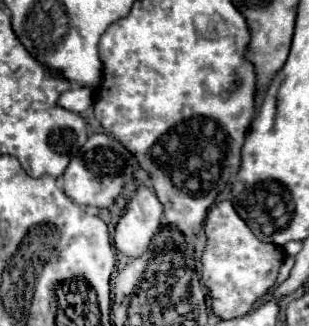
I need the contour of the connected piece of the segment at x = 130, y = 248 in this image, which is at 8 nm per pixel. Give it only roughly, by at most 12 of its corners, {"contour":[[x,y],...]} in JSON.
{"contour":[[138,187],[114,229],[114,245],[142,255],[162,225],[162,203]]}

